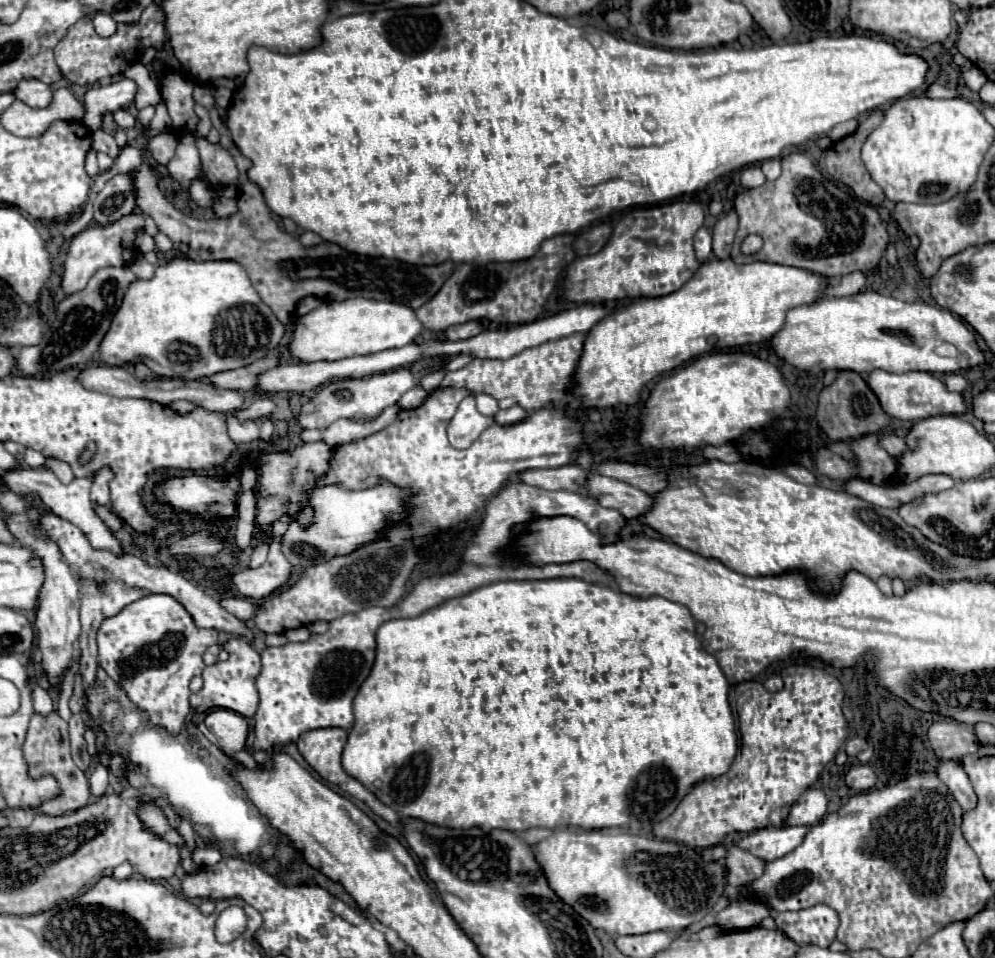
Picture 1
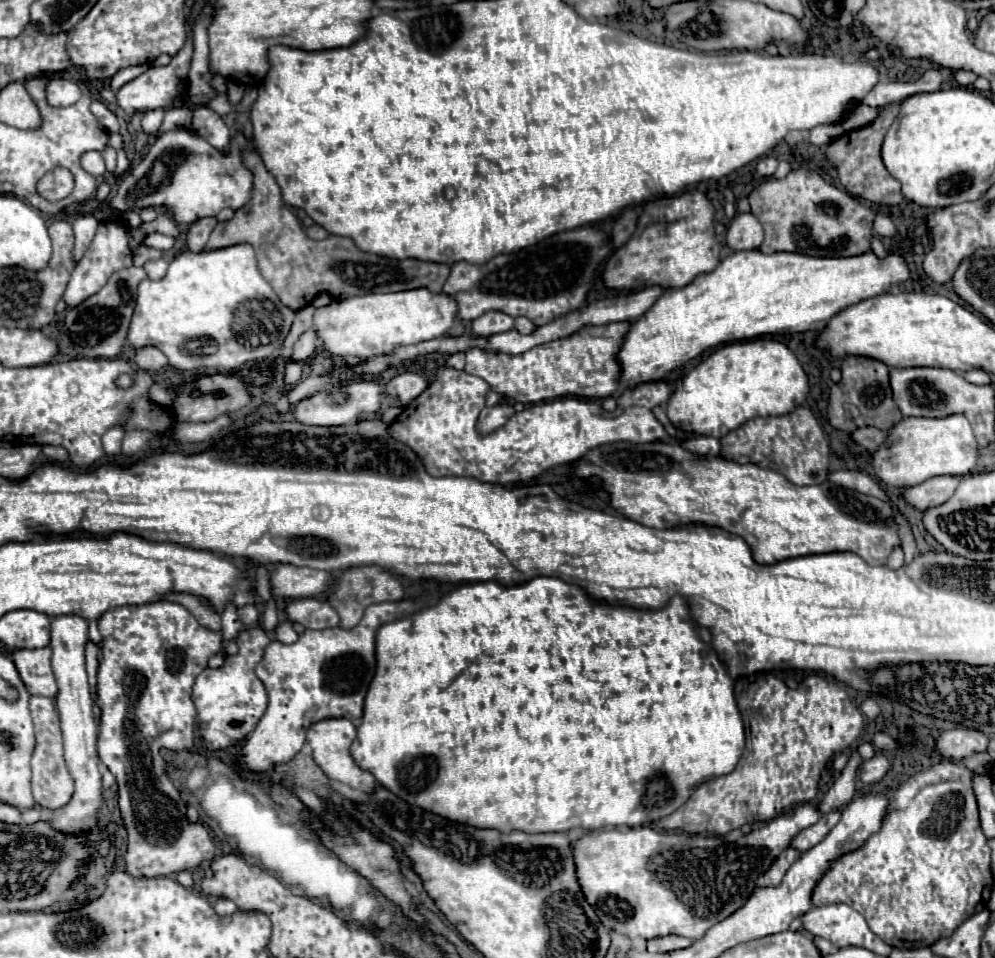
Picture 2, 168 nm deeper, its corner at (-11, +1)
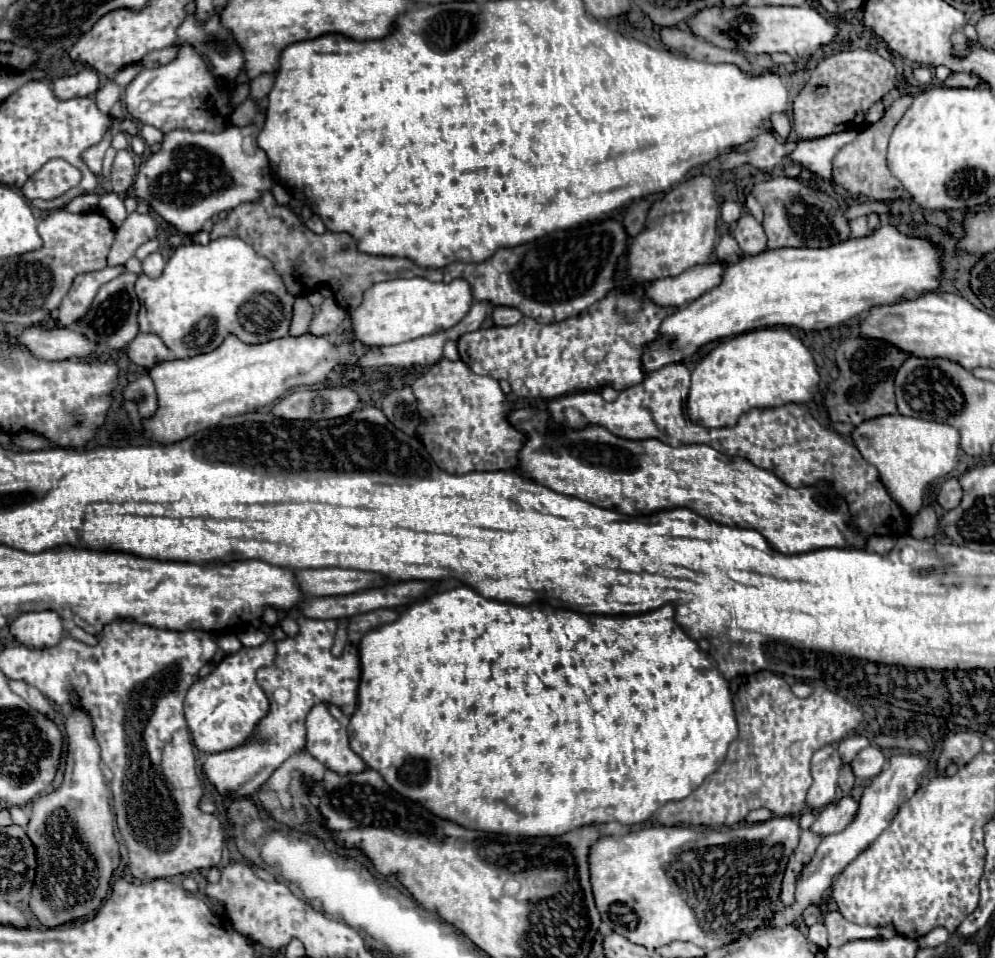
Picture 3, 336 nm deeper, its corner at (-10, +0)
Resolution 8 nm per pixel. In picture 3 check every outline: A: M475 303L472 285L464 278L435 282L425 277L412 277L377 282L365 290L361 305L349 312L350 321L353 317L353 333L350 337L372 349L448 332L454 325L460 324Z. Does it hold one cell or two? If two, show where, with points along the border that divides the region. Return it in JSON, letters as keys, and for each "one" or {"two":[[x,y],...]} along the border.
{"A":"one"}

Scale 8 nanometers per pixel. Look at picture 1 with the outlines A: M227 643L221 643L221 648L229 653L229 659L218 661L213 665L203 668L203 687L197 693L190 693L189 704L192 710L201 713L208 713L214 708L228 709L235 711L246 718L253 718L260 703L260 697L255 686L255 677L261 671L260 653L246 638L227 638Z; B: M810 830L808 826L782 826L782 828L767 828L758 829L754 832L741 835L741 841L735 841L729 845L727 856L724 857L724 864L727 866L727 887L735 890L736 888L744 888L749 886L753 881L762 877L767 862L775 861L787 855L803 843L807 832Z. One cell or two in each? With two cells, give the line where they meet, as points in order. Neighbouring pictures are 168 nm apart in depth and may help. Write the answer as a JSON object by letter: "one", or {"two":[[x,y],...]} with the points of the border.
{"A":"one","B":{"two":[[733,844],[752,852],[766,862]]}}

